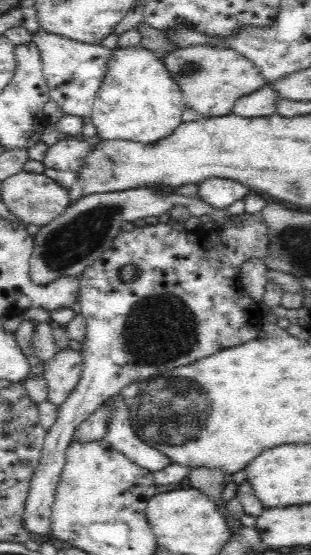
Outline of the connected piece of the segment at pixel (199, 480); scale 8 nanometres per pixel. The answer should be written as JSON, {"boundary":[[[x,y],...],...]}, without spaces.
{"boundary":[[[193,468],[189,470],[187,479],[190,481],[191,488],[204,493],[216,509],[223,514],[230,534],[235,535],[241,531],[244,526],[240,519],[230,517],[229,511],[226,510],[226,502],[222,502],[222,492],[224,492],[227,483],[225,482],[225,473],[222,470],[209,470],[208,468]]]}

